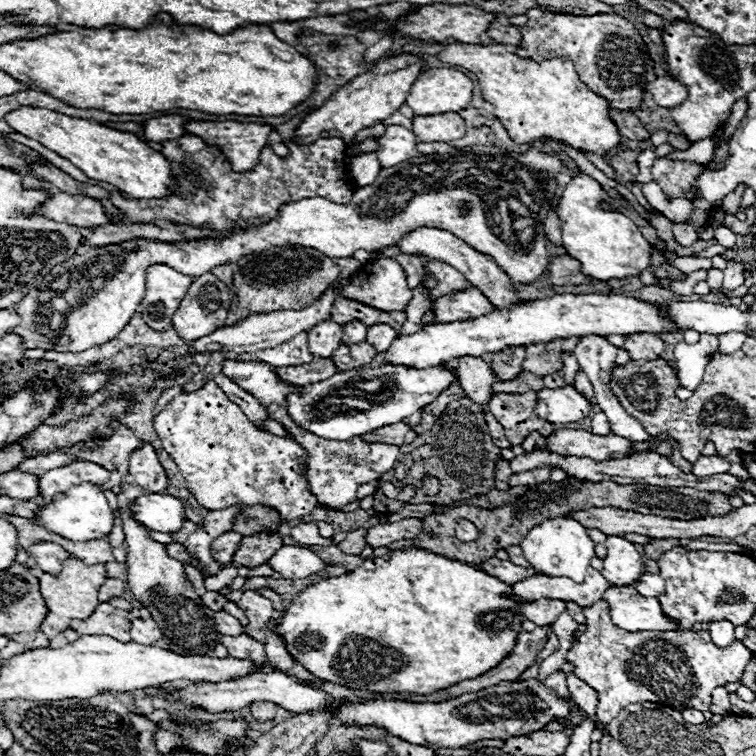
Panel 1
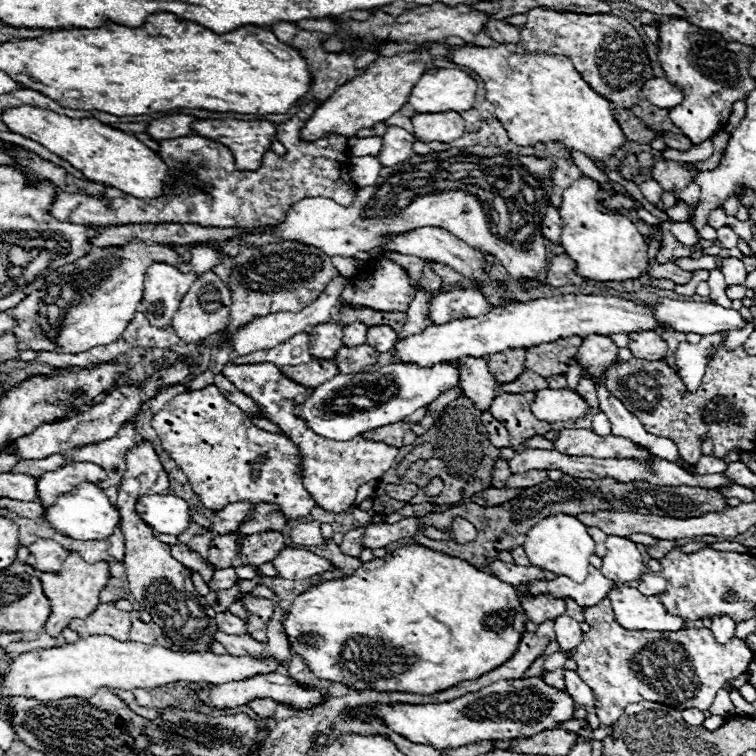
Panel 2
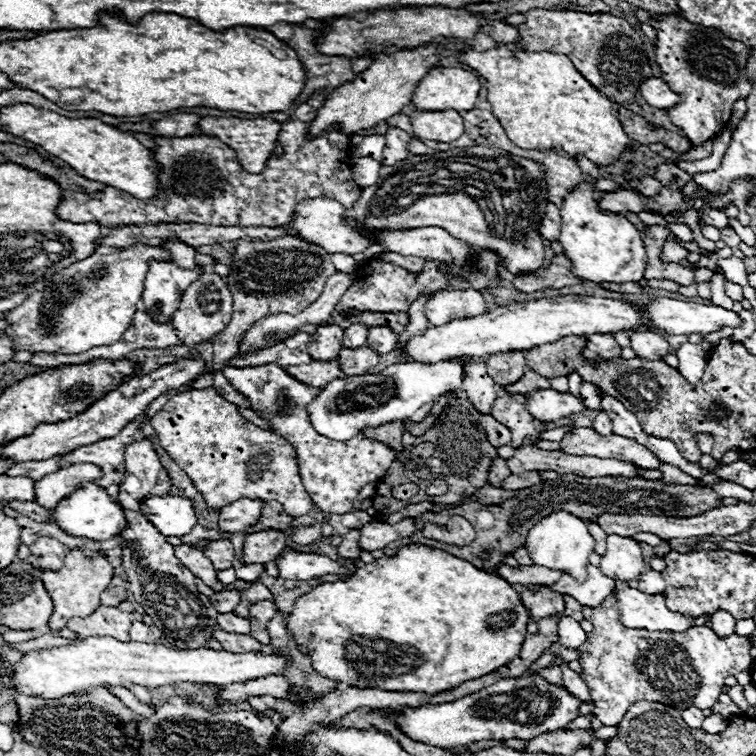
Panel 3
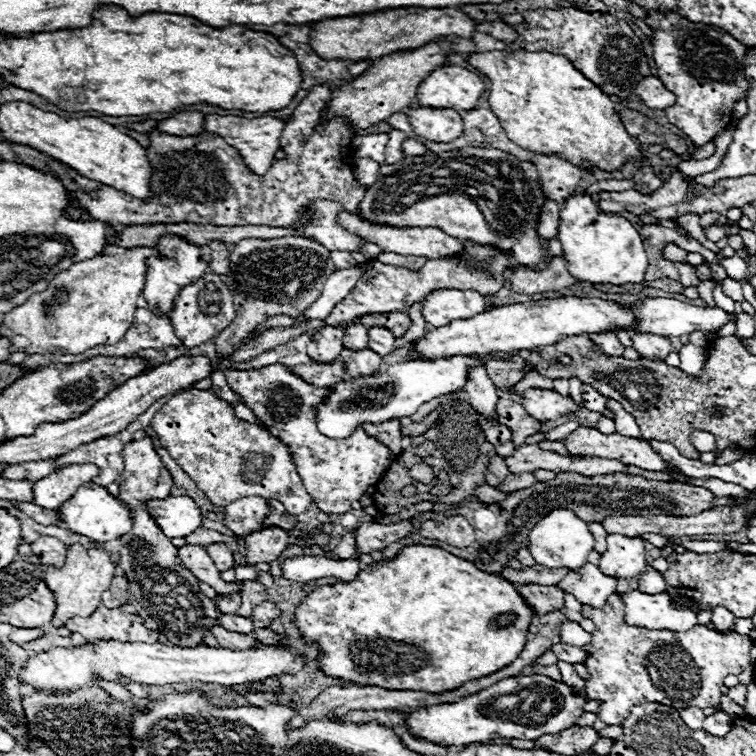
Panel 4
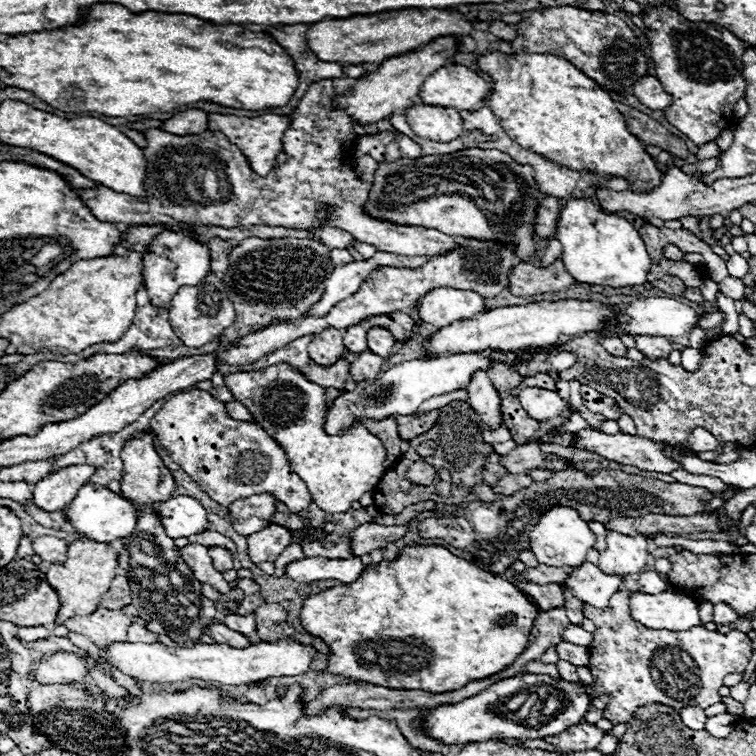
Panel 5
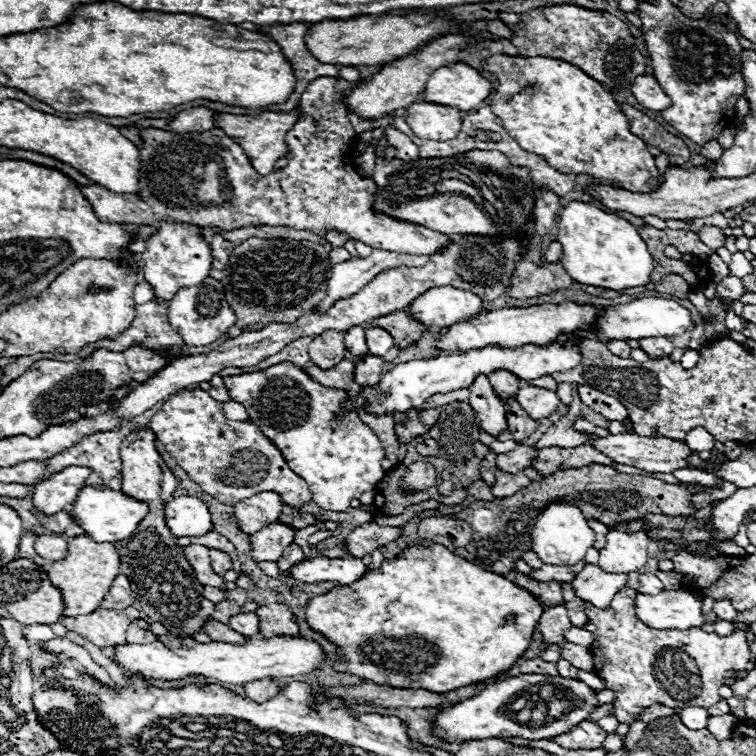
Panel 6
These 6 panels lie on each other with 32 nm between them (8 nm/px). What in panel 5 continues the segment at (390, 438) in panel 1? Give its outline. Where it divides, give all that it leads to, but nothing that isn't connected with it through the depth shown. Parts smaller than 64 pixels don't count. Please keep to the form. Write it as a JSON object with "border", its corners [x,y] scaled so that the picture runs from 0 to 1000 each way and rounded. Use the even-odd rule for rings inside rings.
{"border":[[[511,553],[511,556],[503,556],[503,558],[481,556],[479,561],[489,569],[489,574],[495,574],[511,590],[511,595],[513,595],[511,619],[516,619],[529,603],[529,585],[532,585],[532,579],[526,577],[526,558],[521,558],[521,553]]]}

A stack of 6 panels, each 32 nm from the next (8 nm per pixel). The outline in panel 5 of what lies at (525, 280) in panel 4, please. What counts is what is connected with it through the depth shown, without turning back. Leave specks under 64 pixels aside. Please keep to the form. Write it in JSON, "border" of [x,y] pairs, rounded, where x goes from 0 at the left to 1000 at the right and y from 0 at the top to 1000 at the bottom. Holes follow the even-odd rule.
{"border":[[[743,341],[733,344],[722,354],[688,347],[675,360],[675,386],[680,392],[706,392],[720,386],[738,386],[762,376],[762,370],[749,360]]]}

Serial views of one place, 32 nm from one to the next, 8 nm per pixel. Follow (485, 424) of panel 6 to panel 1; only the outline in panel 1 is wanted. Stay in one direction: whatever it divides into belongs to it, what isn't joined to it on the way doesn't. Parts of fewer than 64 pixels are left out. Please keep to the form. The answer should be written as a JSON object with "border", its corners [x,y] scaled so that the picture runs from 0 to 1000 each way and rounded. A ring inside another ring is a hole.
{"border":[[[611,471],[603,476],[603,492],[611,516],[630,534],[643,537],[651,526],[651,505],[656,503],[648,481],[638,471]]]}

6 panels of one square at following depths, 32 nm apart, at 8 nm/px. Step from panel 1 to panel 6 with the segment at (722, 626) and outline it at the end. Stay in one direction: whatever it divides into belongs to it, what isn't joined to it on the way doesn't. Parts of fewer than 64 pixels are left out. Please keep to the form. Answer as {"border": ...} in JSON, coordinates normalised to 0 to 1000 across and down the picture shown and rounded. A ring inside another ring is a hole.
{"border":[[[960,794],[944,796],[944,810],[947,810],[947,815],[950,815],[952,820],[963,820],[963,823],[968,823],[968,820],[976,815],[976,810],[974,810],[971,802],[966,799],[966,794],[963,794],[963,796],[960,796]]]}

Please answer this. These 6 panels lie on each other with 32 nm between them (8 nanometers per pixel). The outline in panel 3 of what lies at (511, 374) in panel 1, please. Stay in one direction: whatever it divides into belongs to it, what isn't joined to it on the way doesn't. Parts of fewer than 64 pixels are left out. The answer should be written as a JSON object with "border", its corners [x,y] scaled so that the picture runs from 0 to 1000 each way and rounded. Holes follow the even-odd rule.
{"border":[[[677,463],[677,466],[669,466],[669,468],[646,471],[643,484],[646,484],[646,492],[651,495],[651,500],[659,511],[680,508],[696,492],[693,466],[690,463],[683,463],[683,466]]]}

